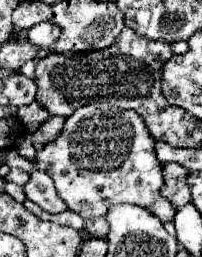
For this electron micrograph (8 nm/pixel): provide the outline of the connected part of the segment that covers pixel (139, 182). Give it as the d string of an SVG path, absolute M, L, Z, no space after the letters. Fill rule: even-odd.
M92 102L66 118L62 134L36 152L34 164L54 180L66 206L82 216L84 230L90 236L106 238L106 210L112 204L132 202L150 210L162 222L174 220L176 212L172 204L160 196L164 178L162 164L154 154L154 142L154 136L146 130L146 124L134 110Z

